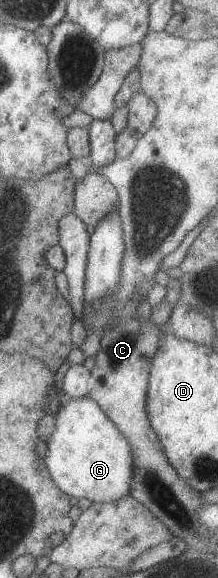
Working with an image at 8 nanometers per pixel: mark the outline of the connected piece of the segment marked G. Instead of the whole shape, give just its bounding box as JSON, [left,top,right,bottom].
[44,397,132,503]

